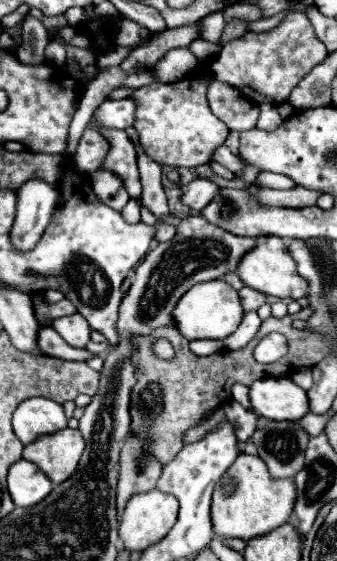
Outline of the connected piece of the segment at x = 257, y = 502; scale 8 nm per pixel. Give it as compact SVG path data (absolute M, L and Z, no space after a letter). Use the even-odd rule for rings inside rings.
M238 455L232 467L224 473L224 479L216 483L216 495L212 497L212 523L220 537L252 539L274 531L284 525L296 503L296 485L292 479L274 479L266 463L258 455Z

